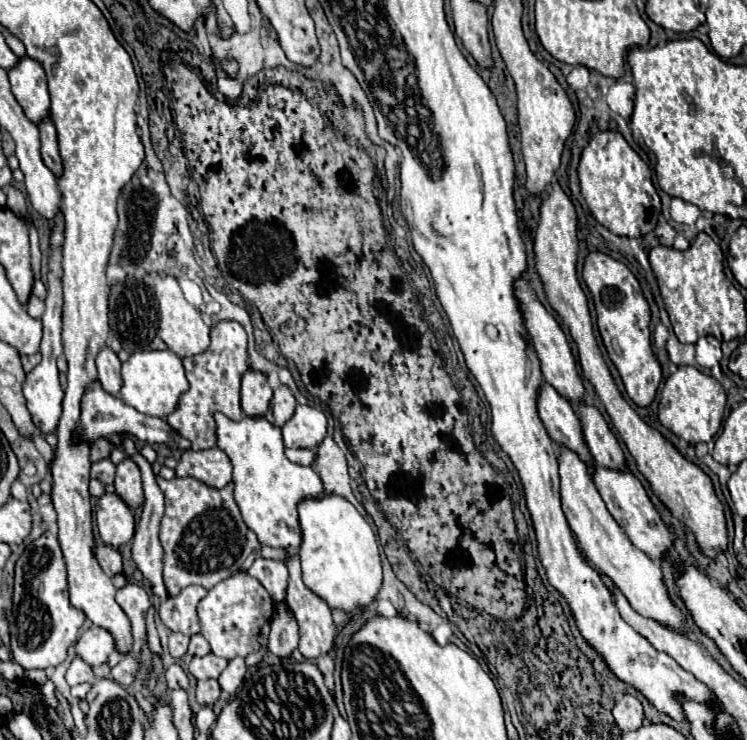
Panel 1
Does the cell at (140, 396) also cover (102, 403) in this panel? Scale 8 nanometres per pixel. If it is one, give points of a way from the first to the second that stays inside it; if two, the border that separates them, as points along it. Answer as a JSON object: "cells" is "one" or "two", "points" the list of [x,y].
{"cells":"two","points":[[119,397],[125,404],[132,406],[141,414],[167,421]]}

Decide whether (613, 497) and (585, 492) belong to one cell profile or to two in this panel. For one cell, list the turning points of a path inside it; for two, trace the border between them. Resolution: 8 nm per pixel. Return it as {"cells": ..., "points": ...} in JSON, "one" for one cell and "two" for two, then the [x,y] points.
{"cells":"two","points":[[591,470],[593,482],[603,502],[607,505],[607,510],[615,518],[615,522],[625,531],[629,540],[637,547]]}

